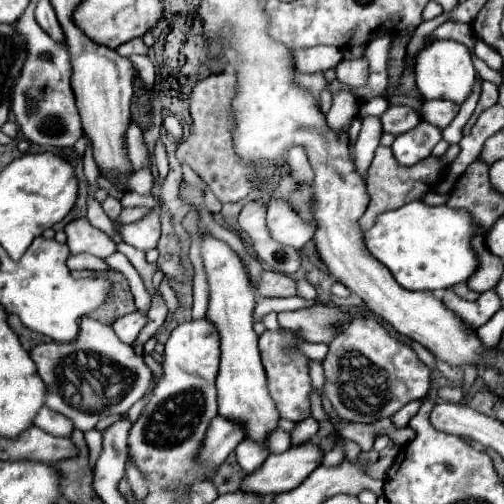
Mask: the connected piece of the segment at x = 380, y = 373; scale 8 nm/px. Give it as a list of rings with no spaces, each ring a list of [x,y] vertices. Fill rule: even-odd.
[[[354,317],[330,343],[324,359],[326,395],[336,413],[350,423],[376,423],[394,415],[410,401],[426,399],[432,389],[430,369],[416,357],[416,353],[396,341],[374,319]]]

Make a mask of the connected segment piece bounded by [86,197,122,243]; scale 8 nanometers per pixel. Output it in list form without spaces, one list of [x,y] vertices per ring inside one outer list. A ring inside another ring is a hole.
[[[88,197],[88,221],[94,225],[94,227],[98,227],[100,231],[104,231],[104,233],[108,233],[112,239],[114,239],[114,243],[122,243],[122,237],[118,235],[118,231],[114,229],[114,225],[112,225],[112,221],[106,217],[106,213],[102,211],[102,205],[96,201],[96,199],[90,199]]]

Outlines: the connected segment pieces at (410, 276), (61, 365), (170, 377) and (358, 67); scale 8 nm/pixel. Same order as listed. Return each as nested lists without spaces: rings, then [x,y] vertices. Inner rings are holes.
[[[412,201],[396,211],[376,217],[370,231],[364,231],[366,249],[390,269],[394,279],[408,291],[436,291],[464,283],[478,267],[470,247],[470,237],[478,231],[468,213],[446,205],[430,207],[424,201]]]
[[[82,317],[80,333],[78,333],[76,341],[72,341],[72,343],[54,343],[54,341],[52,343],[38,343],[30,351],[30,357],[34,359],[34,363],[38,367],[38,375],[42,377],[42,381],[46,383],[46,389],[48,389],[46,407],[72,419],[76,429],[80,429],[80,431],[94,429],[96,423],[106,415],[116,415],[116,413],[126,415],[128,409],[138,399],[142,399],[152,385],[152,371],[144,363],[144,357],[134,353],[134,349],[130,345],[122,343],[118,339],[118,335],[114,333],[112,325],[106,325],[102,321],[94,321],[90,317]]]
[[[206,317],[182,323],[170,333],[164,349],[164,373],[154,387],[154,395],[146,405],[146,411],[132,425],[128,437],[130,455],[142,473],[158,471],[172,481],[194,479],[194,455],[198,453],[210,419],[218,415],[214,387],[218,353],[218,331]]]
[[[356,59],[356,61],[340,61],[336,65],[336,77],[344,85],[358,87],[366,85],[366,59]]]

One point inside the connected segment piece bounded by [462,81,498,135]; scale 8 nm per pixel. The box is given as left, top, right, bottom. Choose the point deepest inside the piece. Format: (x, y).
(489, 96)

